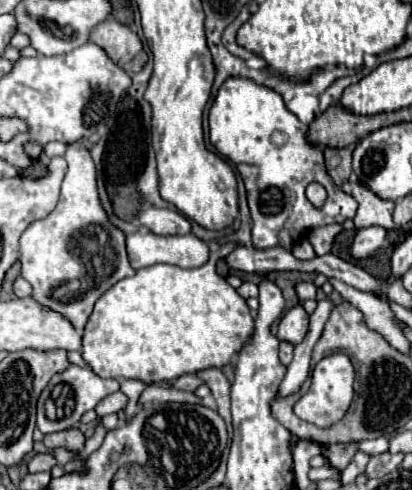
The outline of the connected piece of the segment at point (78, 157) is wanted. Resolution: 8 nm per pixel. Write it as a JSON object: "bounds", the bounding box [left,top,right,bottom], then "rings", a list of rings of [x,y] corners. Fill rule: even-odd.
{"bounds":[21,143,135,331],"rings":[[[71,143],[71,145],[67,145],[65,161],[67,161],[69,169],[67,169],[67,175],[65,175],[63,185],[61,185],[61,197],[57,201],[57,207],[53,209],[53,213],[47,219],[35,221],[21,235],[21,265],[23,265],[21,275],[31,283],[33,299],[37,299],[39,303],[59,311],[61,315],[67,315],[67,319],[71,319],[71,323],[75,323],[75,327],[79,327],[79,331],[83,331],[83,327],[85,327],[85,323],[93,311],[95,301],[105,291],[109,291],[117,281],[135,275],[135,269],[129,265],[129,259],[127,259],[125,233],[109,223],[109,215],[101,207],[101,199],[97,195],[97,167],[95,167],[95,161],[91,159],[89,149],[81,143]],[[91,223],[99,223],[109,231],[111,245],[117,253],[117,261],[115,261],[117,269],[111,277],[103,279],[95,289],[89,289],[85,295],[67,297],[67,301],[63,301],[63,297],[59,297],[59,295],[55,297],[55,293],[59,293],[59,289],[65,283],[69,283],[73,279],[81,279],[85,275],[85,267],[81,263],[81,257],[73,253],[71,241],[73,241],[77,231],[81,231],[83,227],[87,227]]]}

